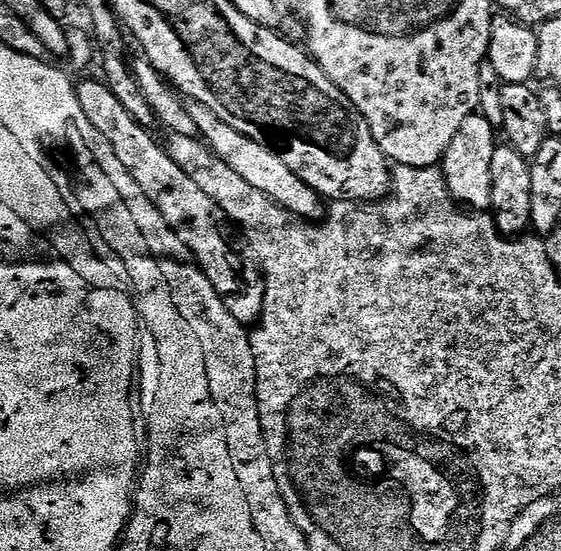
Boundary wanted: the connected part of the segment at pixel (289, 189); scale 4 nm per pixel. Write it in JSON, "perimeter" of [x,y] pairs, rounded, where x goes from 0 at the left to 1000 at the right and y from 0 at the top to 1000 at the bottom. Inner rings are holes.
{"perimeter":[[[342,185],[335,189],[335,198],[339,214],[346,214],[346,221],[353,227],[358,252],[378,270],[383,283],[396,287],[396,294],[403,294],[403,301],[417,309],[417,316],[430,319],[437,330],[446,330],[453,345],[467,345],[474,359],[524,387],[537,399],[570,403],[579,397],[579,365],[560,343],[545,338],[545,330],[538,330],[538,323],[531,323],[531,316],[524,316],[524,309],[517,309],[510,294],[503,294],[494,276],[467,265],[467,258],[453,258],[453,250],[439,250],[439,243],[424,243],[417,229],[396,221],[396,214],[389,214],[389,207],[381,207],[381,200],[367,192]]]}

